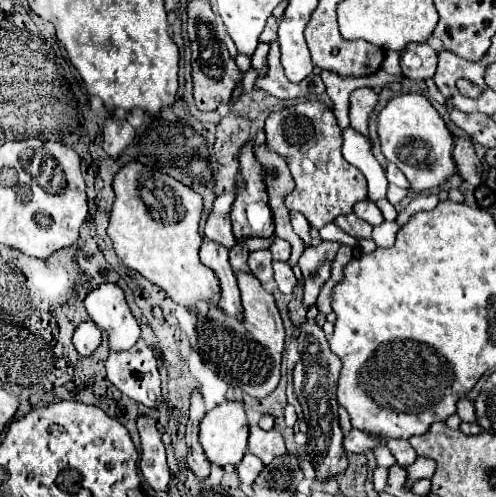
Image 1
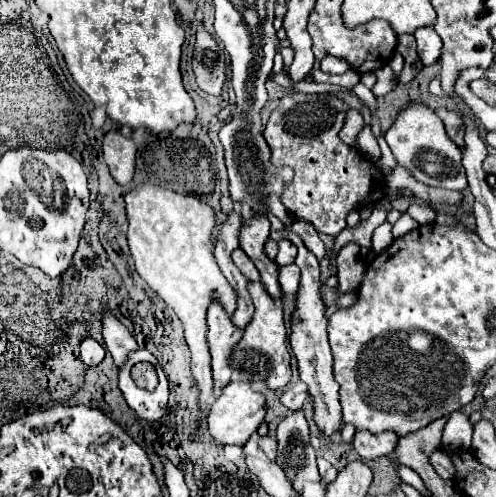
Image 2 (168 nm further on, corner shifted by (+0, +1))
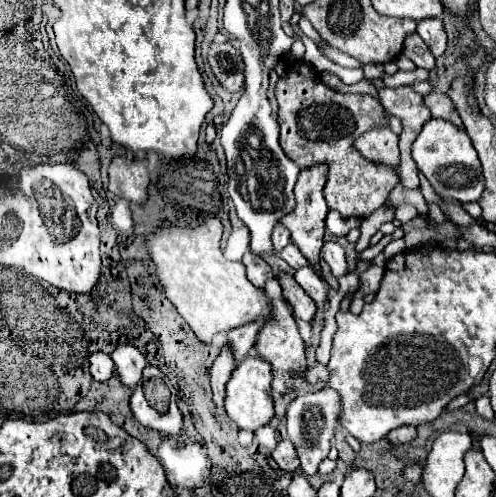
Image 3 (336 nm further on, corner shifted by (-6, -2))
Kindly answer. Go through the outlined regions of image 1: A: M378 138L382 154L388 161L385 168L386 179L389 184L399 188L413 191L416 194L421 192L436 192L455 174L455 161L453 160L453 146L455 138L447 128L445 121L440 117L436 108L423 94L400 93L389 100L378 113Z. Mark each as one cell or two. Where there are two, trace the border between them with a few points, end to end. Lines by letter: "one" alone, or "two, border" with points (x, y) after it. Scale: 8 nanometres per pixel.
A: two, border (388, 162), (392, 162), (405, 175), (411, 190)

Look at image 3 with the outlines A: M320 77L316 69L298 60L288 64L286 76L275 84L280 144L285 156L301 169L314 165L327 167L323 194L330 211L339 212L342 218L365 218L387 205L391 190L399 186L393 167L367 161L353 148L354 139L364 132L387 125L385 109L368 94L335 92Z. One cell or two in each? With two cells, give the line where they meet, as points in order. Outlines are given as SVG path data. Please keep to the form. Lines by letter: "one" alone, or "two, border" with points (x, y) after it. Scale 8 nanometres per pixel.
A: one

